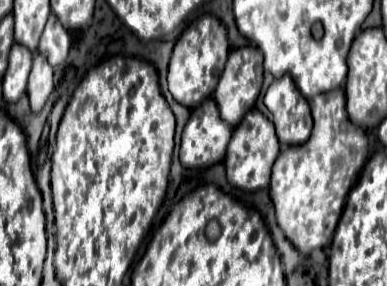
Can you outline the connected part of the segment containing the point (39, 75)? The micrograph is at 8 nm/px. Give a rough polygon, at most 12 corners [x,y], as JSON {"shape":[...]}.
{"shape":[[33,57],[27,95],[39,113],[53,91],[53,67]]}

